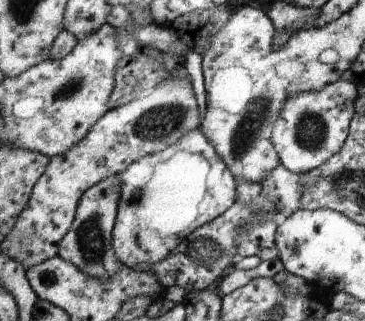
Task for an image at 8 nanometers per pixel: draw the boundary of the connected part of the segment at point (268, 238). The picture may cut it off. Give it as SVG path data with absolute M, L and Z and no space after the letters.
M265 213L265 219L259 220L257 227L243 229L239 233L239 253L243 257L259 257L262 261L280 259L279 247L276 243L276 233L280 221Z

